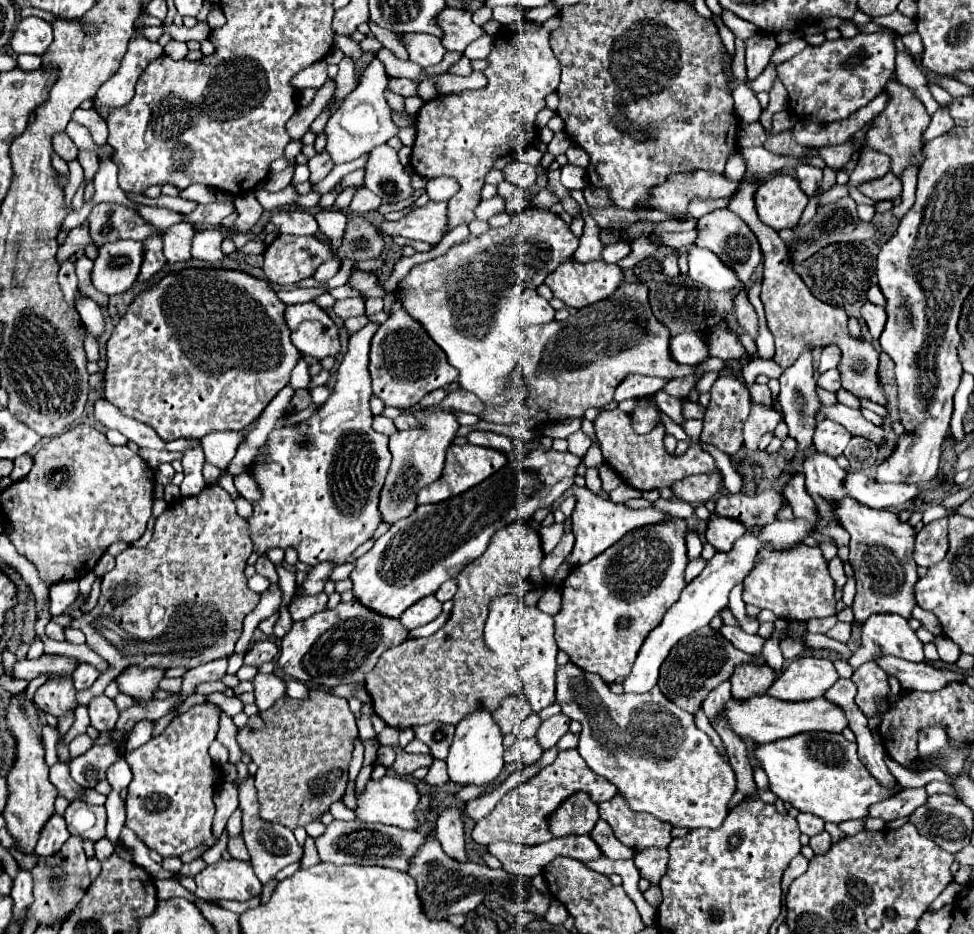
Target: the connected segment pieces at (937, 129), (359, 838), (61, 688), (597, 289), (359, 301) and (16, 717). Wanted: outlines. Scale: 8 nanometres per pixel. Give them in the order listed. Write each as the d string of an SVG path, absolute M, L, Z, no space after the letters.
M945 109L937 111L937 113L931 117L931 125L927 127L927 131L925 131L925 135L923 135L923 143L935 139L937 135L943 135L943 133L945 133L947 129L951 129L953 125L955 125L955 123L953 123L953 119L947 115Z
M331 821L321 837L317 837L317 851L321 861L329 861L333 865L357 863L357 865L381 865L397 871L407 871L407 863L417 851L417 847L425 841L425 835L417 831L399 829L393 825L379 823L363 823L363 821Z
M51 677L35 691L33 701L41 711L59 717L69 709L75 709L75 693L77 689L73 687L71 677Z
M565 261L561 263L547 279L545 283L551 287L553 295L561 299L567 307L587 307L591 303L597 303L601 299L607 299L615 289L625 281L625 273L617 265L609 265L605 261L589 261L589 263L577 263L577 261Z
M347 297L347 299L337 299L331 309L341 319L347 319L347 317L353 317L353 315L363 315L365 313L363 305L365 305L363 297Z
M25 691L11 695L9 705L5 709L5 723L11 735L15 737L15 763L7 773L9 797L3 809L3 817L7 821L9 833L15 837L15 845L23 853L33 853L35 841L39 839L39 831L47 823L47 819L55 813L53 801L57 797L55 785L49 781L49 767L45 765L45 747L41 741L41 717L35 703L27 697Z

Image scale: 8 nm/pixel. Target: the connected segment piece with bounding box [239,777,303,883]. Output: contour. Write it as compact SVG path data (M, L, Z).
M253 777L247 779L241 787L239 787L239 805L243 807L243 839L251 857L251 867L255 871L255 875L259 877L261 883L267 883L271 877L275 877L275 873L279 869L283 869L285 865L297 861L303 855L303 847L297 847L297 841L293 837L291 829L285 829L285 825L275 825L273 821L263 821L259 817L259 801L257 801L257 789L253 787Z

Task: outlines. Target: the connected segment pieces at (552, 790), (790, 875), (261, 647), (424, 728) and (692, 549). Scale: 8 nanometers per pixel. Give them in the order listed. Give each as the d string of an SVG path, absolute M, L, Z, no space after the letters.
M577 749L559 751L557 759L551 765L541 769L535 777L531 777L517 789L509 791L487 817L483 817L481 821L475 823L473 839L479 845L489 845L495 841L511 841L511 843L519 843L519 845L547 843L553 839L551 831L547 829L547 815L553 813L559 807L559 803L563 799L567 799L569 795L573 795L575 791L587 791L595 803L607 801L617 793L615 785L611 785L607 779L595 775L585 765L585 761L581 759Z
M797 855L797 857L789 863L789 867L785 869L785 873L783 873L783 893L787 893L787 889L789 889L789 885L793 883L793 879L797 879L805 869L807 869L807 859L805 859L803 855Z
M261 641L255 643L251 647L251 651L245 655L245 665L253 665L253 667L261 667L267 661L273 661L275 657L275 643L271 641Z
M435 721L435 723L413 727L413 731L415 731L415 737L419 741L429 745L433 757L437 757L437 759L447 757L451 741L453 741L453 731L455 731L453 725L443 725L439 721Z
M691 527L687 531L687 555L689 555L689 561L695 559L695 557L699 557L701 555L701 549L703 549L703 545L701 545L699 531L695 527Z

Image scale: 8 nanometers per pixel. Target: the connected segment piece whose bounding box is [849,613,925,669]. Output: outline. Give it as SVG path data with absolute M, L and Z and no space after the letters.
M877 613L869 617L861 627L861 639L861 649L849 659L853 669L859 669L859 665L871 661L875 655L895 655L913 663L925 661L923 643L909 627L907 619L895 613Z

